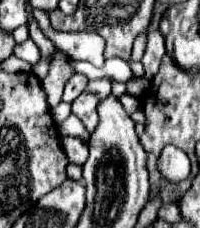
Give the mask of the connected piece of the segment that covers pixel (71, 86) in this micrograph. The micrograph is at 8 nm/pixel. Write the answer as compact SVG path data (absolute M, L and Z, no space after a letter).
M74 73L66 85L64 85L64 95L62 95L62 101L66 103L72 103L84 89L86 89L86 83L88 83L88 77L82 75L82 73Z

